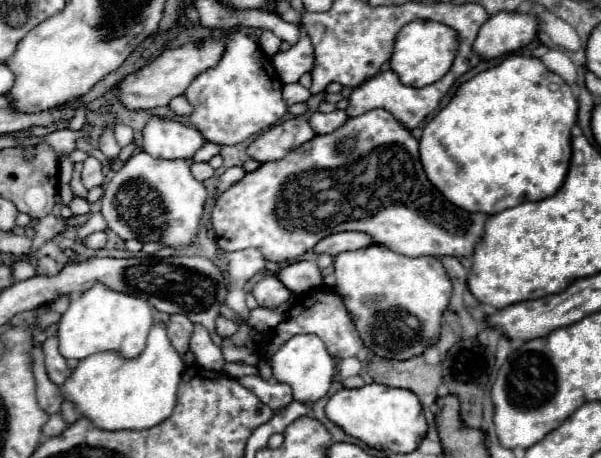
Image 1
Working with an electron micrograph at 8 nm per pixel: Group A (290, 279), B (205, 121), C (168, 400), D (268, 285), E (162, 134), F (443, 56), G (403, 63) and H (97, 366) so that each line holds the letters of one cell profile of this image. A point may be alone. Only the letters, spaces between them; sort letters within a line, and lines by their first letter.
A
B
C H
D
E
F G

